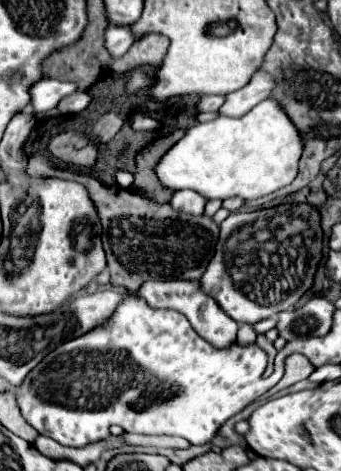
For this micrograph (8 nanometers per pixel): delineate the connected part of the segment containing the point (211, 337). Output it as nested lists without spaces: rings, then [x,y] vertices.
[[[150,279],[150,281],[146,281],[142,285],[142,289],[138,289],[138,295],[142,295],[150,303],[150,307],[176,309],[176,311],[184,313],[186,319],[190,321],[190,325],[196,329],[196,333],[202,335],[208,343],[214,343],[216,349],[228,349],[236,341],[236,331],[238,331],[236,321],[232,321],[218,307],[218,303],[214,303],[214,299],[204,295],[198,281],[186,281],[183,279],[158,279],[156,281],[156,279]]]

